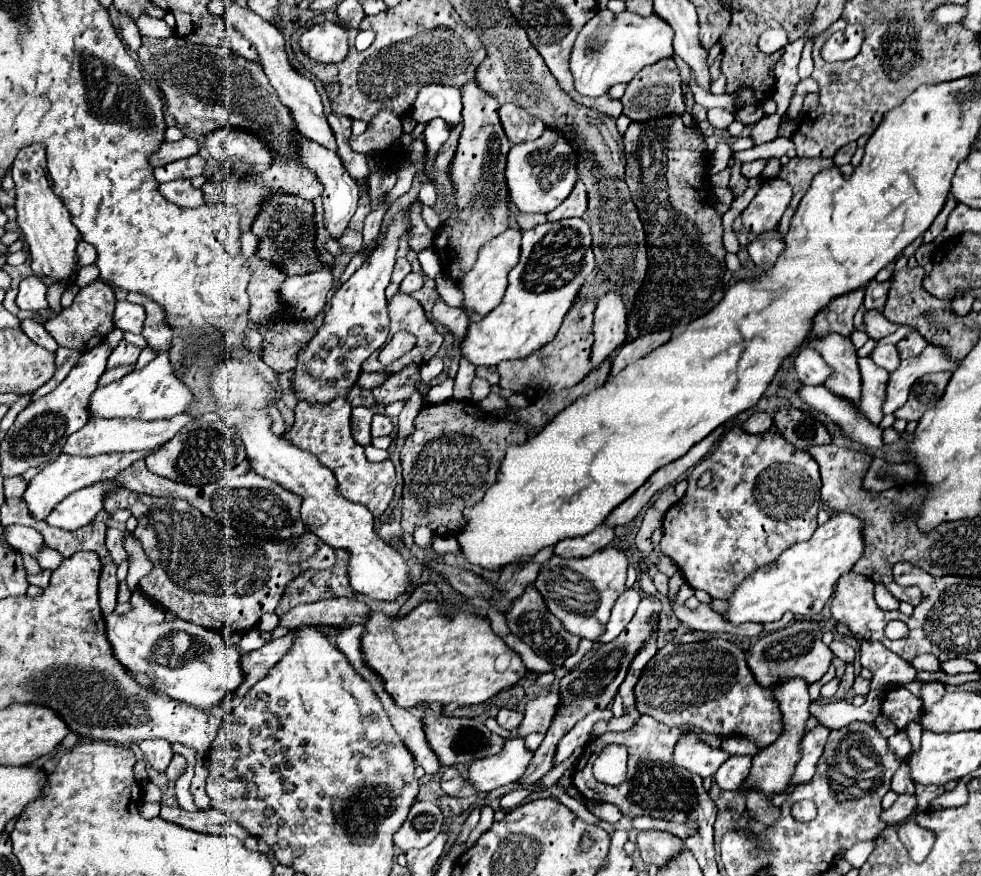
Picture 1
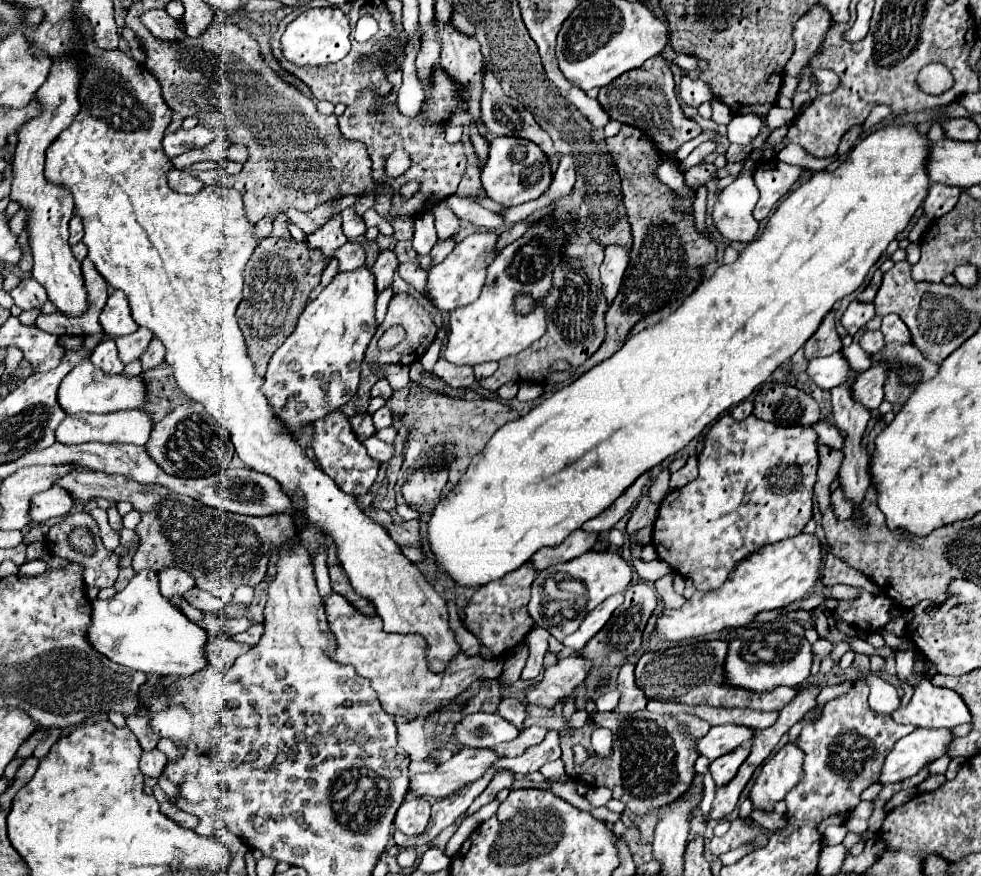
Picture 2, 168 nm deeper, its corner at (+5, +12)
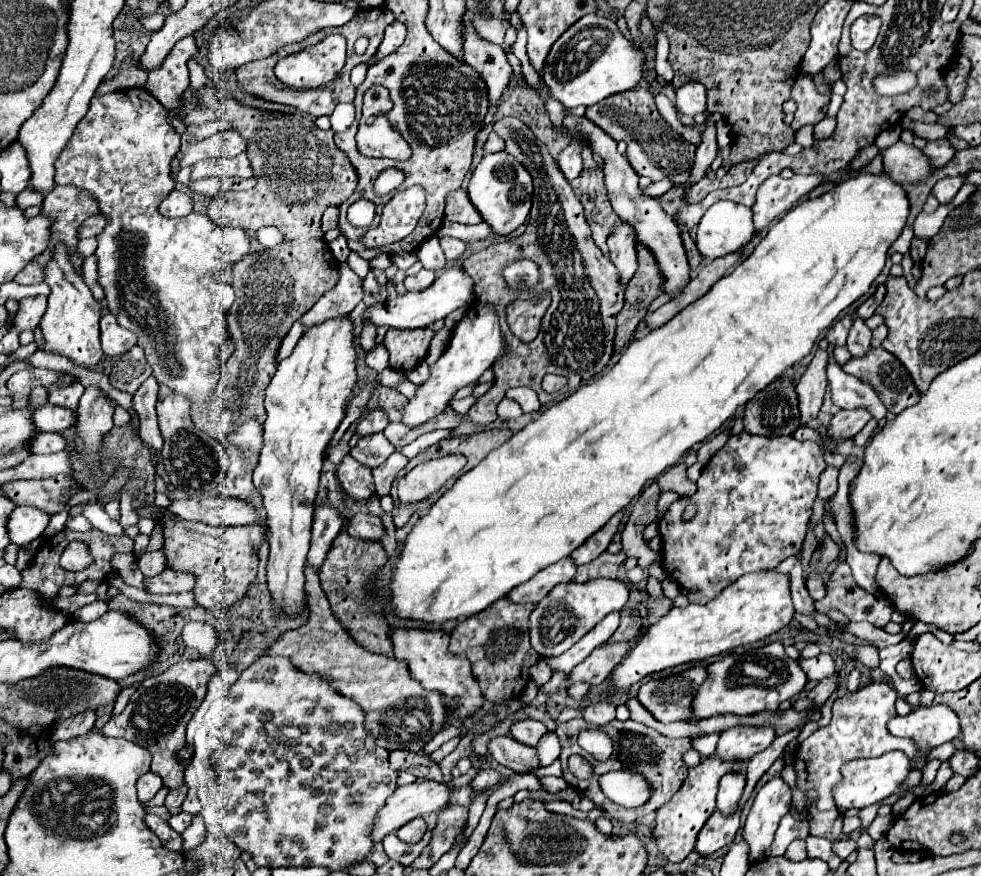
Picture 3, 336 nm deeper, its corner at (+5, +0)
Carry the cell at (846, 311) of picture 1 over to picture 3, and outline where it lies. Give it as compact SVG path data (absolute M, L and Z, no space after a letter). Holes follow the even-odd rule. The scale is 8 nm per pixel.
M816 350L804 376L796 384L802 426L806 426L810 420L814 420L820 412L824 392L826 392L826 364L828 364L826 350Z

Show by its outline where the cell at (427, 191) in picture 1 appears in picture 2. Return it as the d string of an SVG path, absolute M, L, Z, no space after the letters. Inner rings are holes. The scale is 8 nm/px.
M428 208L428 210L424 210L422 216L416 216L412 246L422 256L422 254L430 254L436 240L438 240L438 236L436 236L436 228L434 228L434 214Z

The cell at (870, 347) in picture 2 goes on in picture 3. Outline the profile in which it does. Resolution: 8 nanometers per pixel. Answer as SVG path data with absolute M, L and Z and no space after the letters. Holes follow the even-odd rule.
M854 316L852 328L850 328L848 340L846 340L846 346L848 346L850 354L852 356L864 356L864 352L870 350L870 338L872 338L870 328L864 324L862 318Z

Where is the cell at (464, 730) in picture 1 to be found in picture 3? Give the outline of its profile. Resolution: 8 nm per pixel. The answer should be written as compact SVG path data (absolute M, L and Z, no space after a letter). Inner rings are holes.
M502 736L502 738L494 738L490 744L490 754L494 756L494 760L502 766L508 766L514 772L532 772L536 768L540 768L538 762L538 752L536 748L524 746L520 742L516 742L510 736Z

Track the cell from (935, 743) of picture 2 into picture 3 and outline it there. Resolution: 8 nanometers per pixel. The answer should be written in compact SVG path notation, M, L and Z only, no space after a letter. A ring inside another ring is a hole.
M888 752L888 754L880 756L880 758L852 760L852 762L844 764L842 780L832 790L832 796L836 800L836 808L840 812L846 812L850 808L862 810L862 808L866 808L870 804L882 802L884 798L894 794L894 790L904 782L908 772L910 772L910 758L904 752Z

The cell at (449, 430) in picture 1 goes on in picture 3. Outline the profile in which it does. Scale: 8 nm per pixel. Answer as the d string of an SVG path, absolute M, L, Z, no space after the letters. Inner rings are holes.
M492 428L492 430L486 430L486 432L472 434L472 436L456 436L456 438L450 438L450 440L442 440L442 442L438 442L430 448L430 450L434 450L430 456L428 456L428 450L424 450L416 458L412 458L404 472L408 472L410 468L414 468L420 462L426 462L426 460L432 460L432 458L442 458L442 456L456 454L456 452L464 454L468 458L468 466L462 470L462 472L468 472L470 468L480 464L492 450L502 446L510 436L512 436L510 430Z

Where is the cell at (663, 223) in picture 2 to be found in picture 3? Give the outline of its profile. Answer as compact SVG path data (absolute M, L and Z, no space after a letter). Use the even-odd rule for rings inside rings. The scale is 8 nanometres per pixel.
M638 244L638 270L626 286L626 304L616 318L618 328L614 340L614 358L610 366L616 362L620 350L634 336L634 330L644 320L650 302L660 296L660 284L662 284L662 274L658 270L652 252L646 246Z

